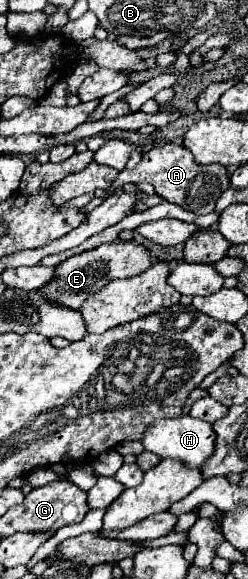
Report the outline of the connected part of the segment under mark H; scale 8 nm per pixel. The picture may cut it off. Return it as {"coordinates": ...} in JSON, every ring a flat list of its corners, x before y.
{"coordinates":[[186,414,180,418,168,418,168,420,154,422,148,428,142,442,148,452,158,454,160,458,172,458,172,460,178,460,186,466,200,470,200,466,204,466,204,462,212,456,212,450,216,444,216,432,212,430,210,422,204,422,200,418,192,418,190,414]]}

